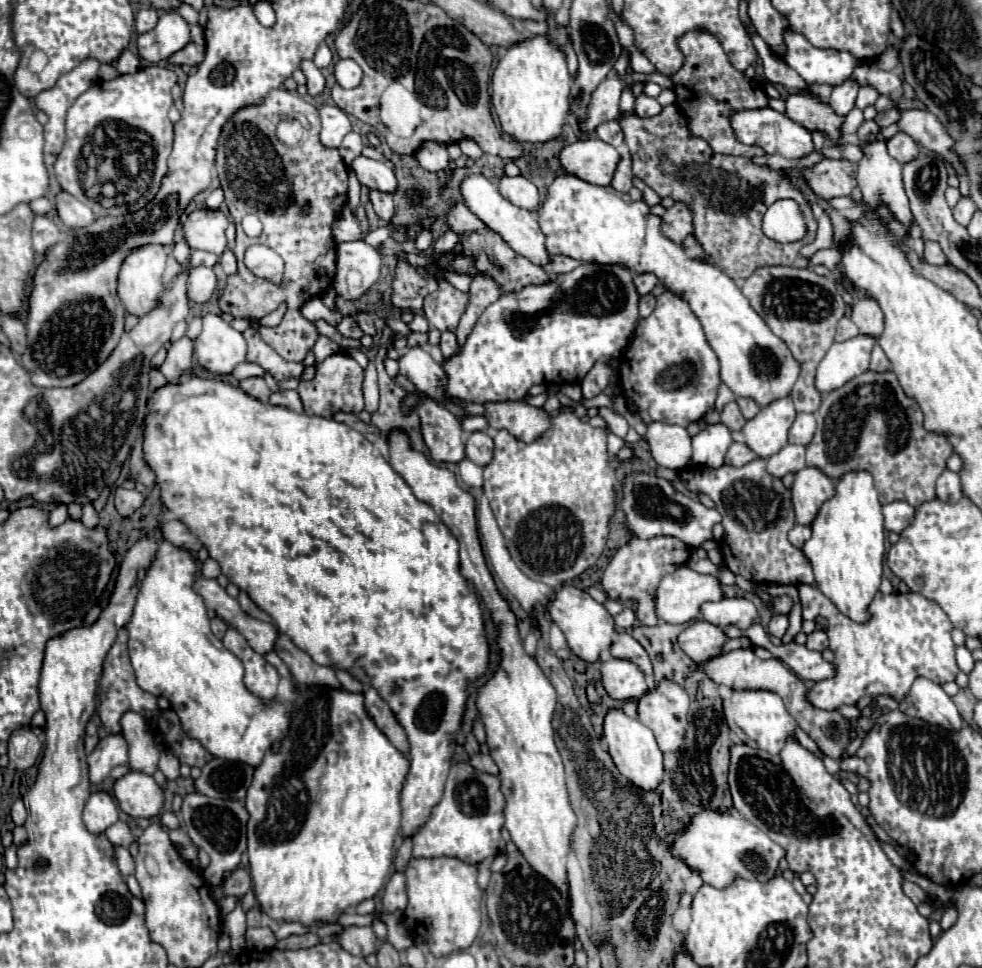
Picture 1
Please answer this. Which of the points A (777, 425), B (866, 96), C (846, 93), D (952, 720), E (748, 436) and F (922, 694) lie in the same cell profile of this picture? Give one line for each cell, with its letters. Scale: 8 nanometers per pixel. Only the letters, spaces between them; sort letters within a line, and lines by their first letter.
A E
B
C
D F

